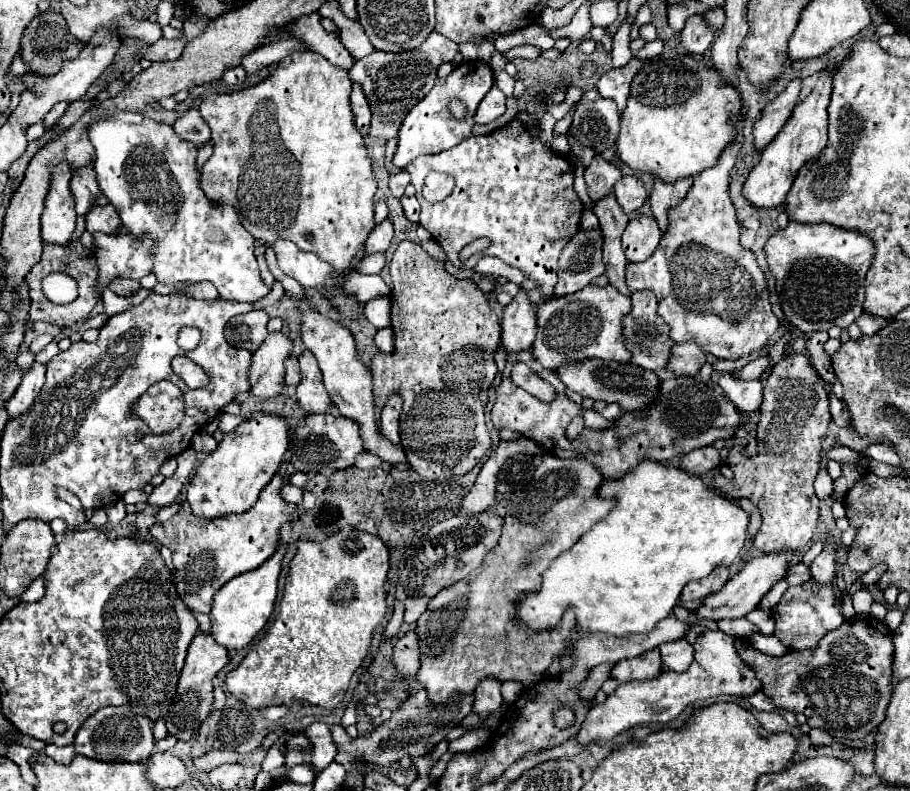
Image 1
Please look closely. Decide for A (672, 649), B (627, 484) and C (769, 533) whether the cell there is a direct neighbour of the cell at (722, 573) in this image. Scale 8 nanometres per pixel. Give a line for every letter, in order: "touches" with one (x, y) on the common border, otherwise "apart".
A: apart
B: touches (700, 579)
C: apart

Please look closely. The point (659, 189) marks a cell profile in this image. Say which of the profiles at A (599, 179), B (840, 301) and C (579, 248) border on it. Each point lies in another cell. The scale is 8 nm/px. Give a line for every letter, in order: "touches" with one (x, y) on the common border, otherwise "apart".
A: apart
B: apart
C: apart

